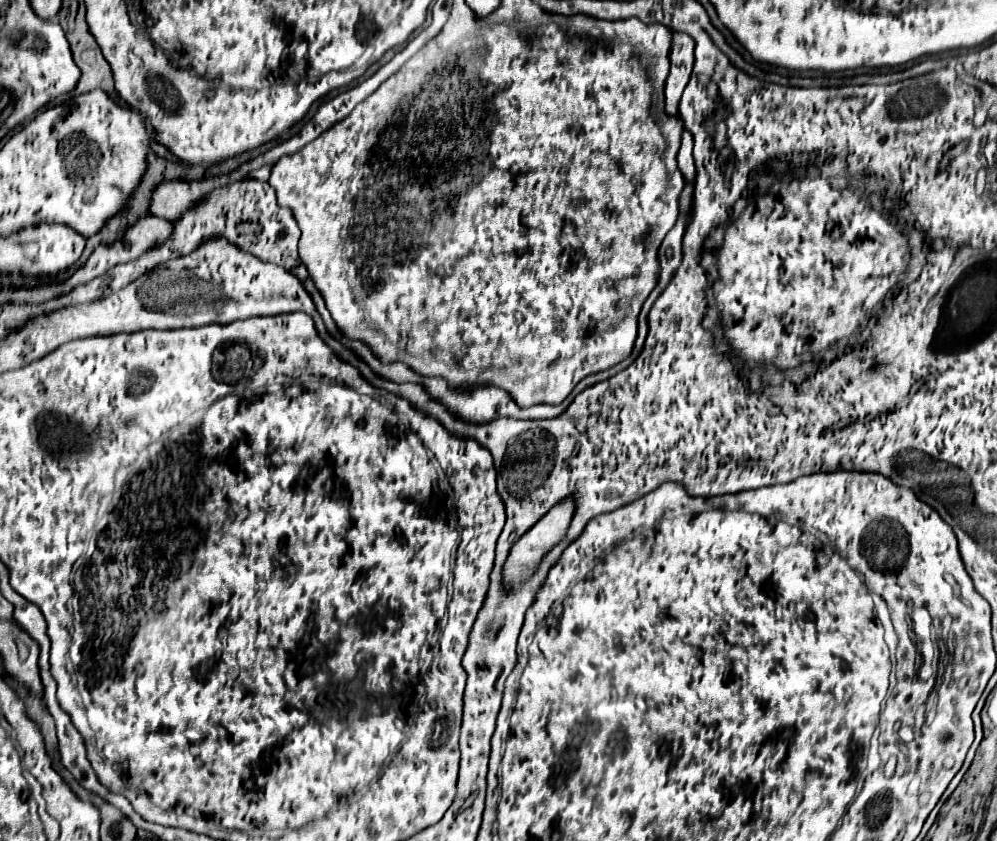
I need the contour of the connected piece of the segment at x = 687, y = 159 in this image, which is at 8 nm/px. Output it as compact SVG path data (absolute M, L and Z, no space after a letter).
M689 131L683 133L681 149L677 155L677 163L681 171L695 171L695 159L693 159L693 135Z

